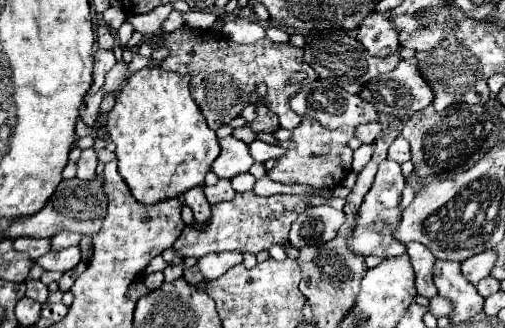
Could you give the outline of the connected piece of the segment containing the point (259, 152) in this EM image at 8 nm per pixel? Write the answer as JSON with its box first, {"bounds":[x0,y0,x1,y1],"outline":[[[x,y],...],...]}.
{"bounds":[249,141,285,163],"outline":[[[253,141],[253,143],[249,143],[249,153],[251,153],[251,157],[255,161],[265,163],[267,159],[275,159],[277,155],[281,157],[281,153],[285,153],[285,151],[279,145],[269,145],[269,143],[263,143],[263,141]]]}

